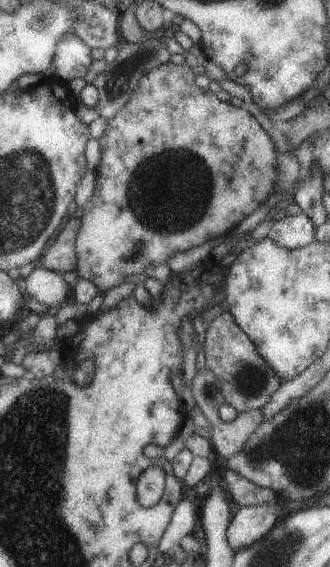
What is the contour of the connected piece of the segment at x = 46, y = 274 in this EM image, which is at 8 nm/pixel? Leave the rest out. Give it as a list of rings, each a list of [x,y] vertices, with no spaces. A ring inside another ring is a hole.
[[[36,267],[23,278],[24,294],[54,311],[67,297],[67,285],[58,272]]]

